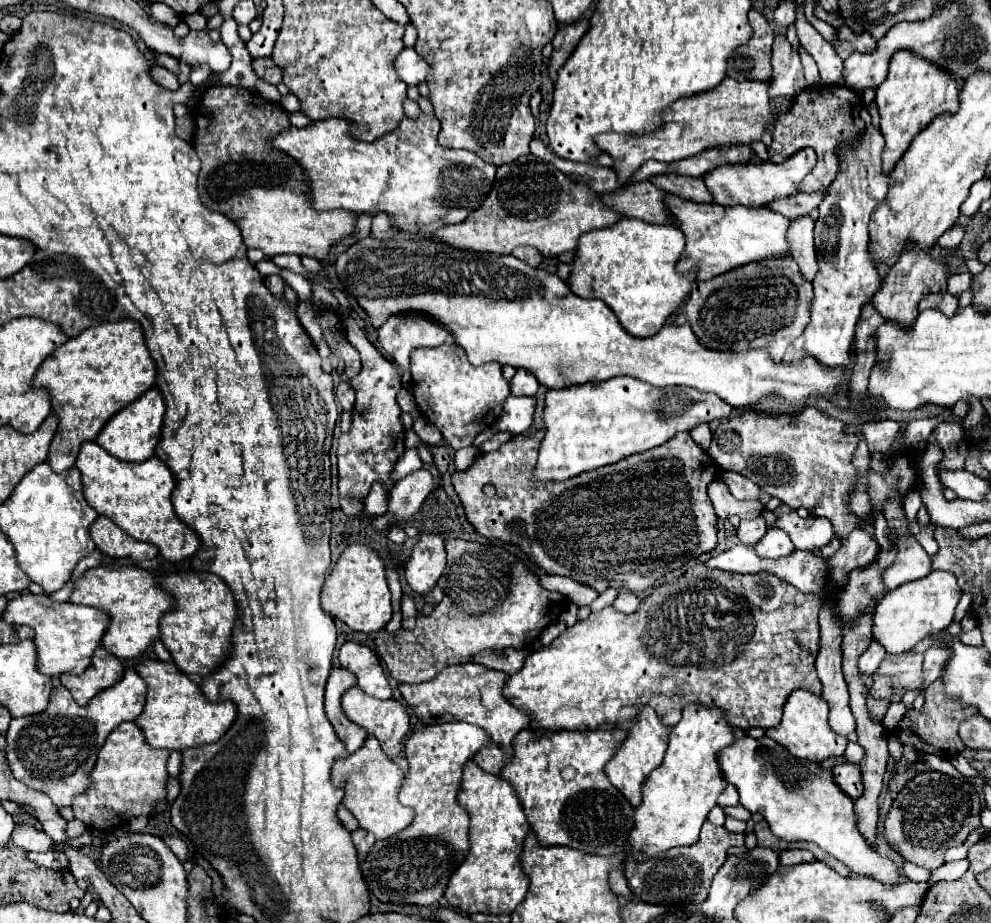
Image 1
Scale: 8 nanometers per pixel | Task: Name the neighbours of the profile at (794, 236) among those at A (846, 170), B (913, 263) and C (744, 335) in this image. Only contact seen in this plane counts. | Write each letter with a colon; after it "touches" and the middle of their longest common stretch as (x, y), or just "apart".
A: touches (815, 251)
B: apart
C: touches (799, 269)

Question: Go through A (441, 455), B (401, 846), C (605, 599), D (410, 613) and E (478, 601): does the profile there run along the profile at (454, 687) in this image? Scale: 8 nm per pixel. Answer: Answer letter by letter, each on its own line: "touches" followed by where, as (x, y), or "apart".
A: apart
B: touches (465, 722)
C: apart
D: apart
E: touches (435, 676)

